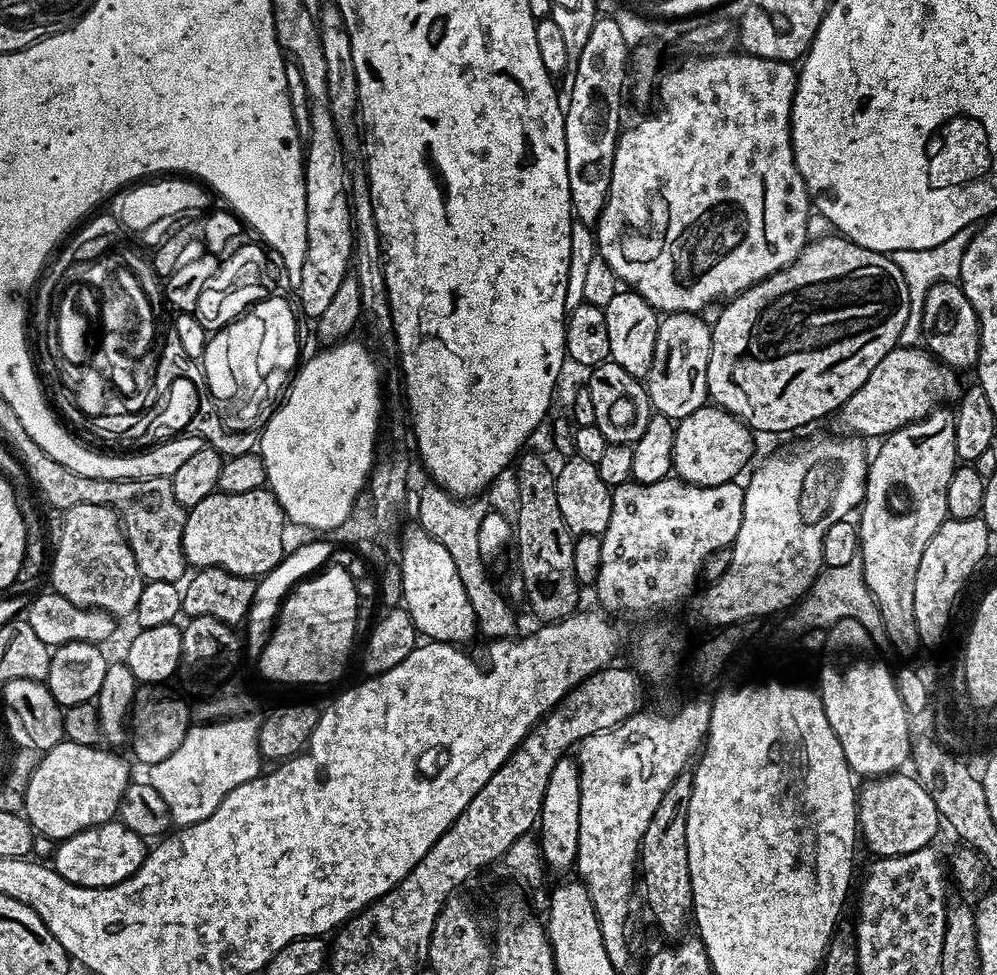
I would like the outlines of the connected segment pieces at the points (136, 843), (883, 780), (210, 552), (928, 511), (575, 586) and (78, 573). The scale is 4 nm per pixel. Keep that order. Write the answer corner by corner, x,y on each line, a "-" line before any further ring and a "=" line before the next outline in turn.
119,819
107,820
59,841
55,845
56,857
50,860
50,864
56,873
74,886
105,888
130,878
140,869
150,851
149,845
144,844
147,844
145,837
134,834
134,830
120,823
=
907,772
888,773
887,776
875,777
864,788
861,787
857,797
857,823
858,832
868,843
868,848
873,853
873,857
881,856
901,856
902,854
914,854
914,850
922,850
933,843
936,831
942,828
940,811
934,800
928,794
915,775
=
267,487
250,490
246,494
226,494
217,490
202,498
198,506
187,509
187,514
182,530
182,550
185,561
193,569
221,568
230,570
230,574
261,578
274,570
286,555
286,547
284,548
286,517
278,498
=
941,406
929,412
923,420
902,426
889,436
883,437
881,446
871,457
868,465
868,485
864,491
864,503
858,512
860,530
859,560
864,565
864,577
882,614
882,626
886,626
888,644
900,652
912,652
921,647
918,638
918,626
914,623
914,577
922,563
922,553
930,538
938,534
938,526
949,519
946,510
946,489
950,487
950,478
958,467
956,447
954,446
955,411
951,407
=
527,452
518,460
520,477
516,484
520,487
520,505
514,515
514,548
516,544
523,595
528,595
528,604
537,621
551,622
566,618
581,607
582,585
574,574
574,537
566,526
566,518
562,518
562,510
558,510
553,469
548,469
542,457
=
83,503
65,509
63,516
60,538
48,572
52,580
51,589
62,594
64,598
69,599
76,606
101,609
117,618
131,617
146,581
134,559
133,551
130,550
116,511
105,504

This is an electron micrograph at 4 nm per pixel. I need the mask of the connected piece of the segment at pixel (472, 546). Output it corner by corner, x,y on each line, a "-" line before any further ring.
435,483
428,484
421,490
418,498
416,522
449,551
474,609
477,631
482,636
483,634
488,636
487,639
490,640
511,639
517,633
516,618
507,597
494,588
486,572
487,561
482,556
478,543
478,529
482,524
482,518
492,510
492,504
484,500
485,498
463,500
449,495
444,488

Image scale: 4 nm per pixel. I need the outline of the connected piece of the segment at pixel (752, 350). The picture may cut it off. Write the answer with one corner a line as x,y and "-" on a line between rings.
831,235
824,236
821,240
809,239
798,254
798,258
790,262
790,266
770,274
762,282
745,288
737,296
731,297
723,305
725,308
721,310
716,324
714,320
711,325
712,345
708,367
708,395
711,403
715,407
724,408
732,416
740,417
753,433
792,432
795,428
804,428
807,424
812,424
815,420
830,415
831,412
832,415
839,413
841,406
850,398
850,394
854,394
854,390
858,390
858,386
862,386
862,382
870,378
874,366
878,366
878,362
886,358
888,351
900,344
902,326
906,326
906,318
910,314
910,290
906,286
906,278
902,278
902,270
898,270
891,255
866,250
866,246
858,246
842,235

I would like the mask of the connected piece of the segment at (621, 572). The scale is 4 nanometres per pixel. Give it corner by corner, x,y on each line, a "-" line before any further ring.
669,478
649,484
629,482
613,488
610,526
606,526
600,537
602,570
598,570
594,585
600,599
599,607
612,614
637,612
644,616
647,612
660,612
663,608
682,603
692,591
697,591
696,583
701,583
706,558
718,550
731,548
736,541
742,526
743,509
744,490
736,482
722,486
698,486
679,478

